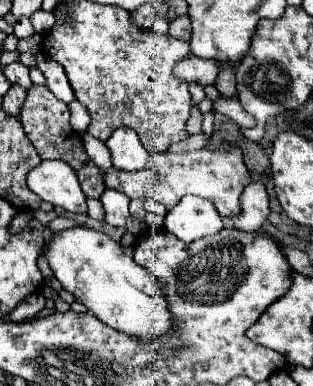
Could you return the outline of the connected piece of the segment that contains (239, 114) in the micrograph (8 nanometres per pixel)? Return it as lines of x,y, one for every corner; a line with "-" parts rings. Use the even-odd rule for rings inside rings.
221,96
221,98
213,104
213,110
225,114
225,116
231,118
233,122
237,122
241,128
253,128
253,126
255,126
253,116
249,116
249,112
245,112
245,110
239,106
239,100
235,100
235,98
223,98
223,96

